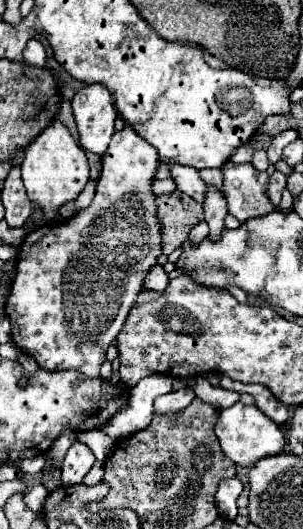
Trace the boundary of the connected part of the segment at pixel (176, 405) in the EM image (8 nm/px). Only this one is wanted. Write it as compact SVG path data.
M191 388L173 390L173 392L157 398L157 402L155 402L155 414L163 416L163 414L169 414L169 412L179 412L185 406L189 406L193 398L195 398L195 394L193 394Z

